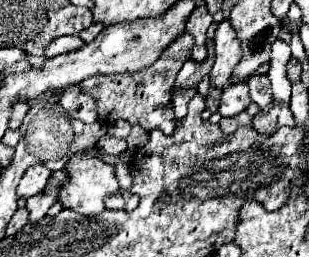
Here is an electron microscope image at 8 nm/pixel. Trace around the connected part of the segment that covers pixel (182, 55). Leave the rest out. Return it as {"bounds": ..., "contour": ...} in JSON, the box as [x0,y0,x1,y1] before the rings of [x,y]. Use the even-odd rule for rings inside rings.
{"bounds":[80,34,194,136],"contour":[[[182,34],[182,36],[178,36],[178,38],[170,44],[170,48],[166,48],[166,52],[162,52],[162,56],[160,56],[162,60],[154,62],[154,64],[148,66],[148,68],[142,68],[142,70],[138,70],[138,72],[92,76],[92,78],[80,82],[82,90],[88,92],[88,94],[98,102],[98,118],[100,118],[102,122],[128,120],[130,124],[138,124],[138,126],[142,126],[146,132],[150,132],[150,130],[160,130],[160,132],[164,132],[166,136],[170,136],[170,134],[174,132],[174,128],[176,128],[174,110],[170,108],[170,104],[172,104],[172,88],[174,88],[174,80],[176,80],[176,76],[178,76],[182,64],[184,64],[186,60],[190,60],[190,48],[192,48],[192,42],[194,42],[194,40],[190,40],[190,34]]]}

